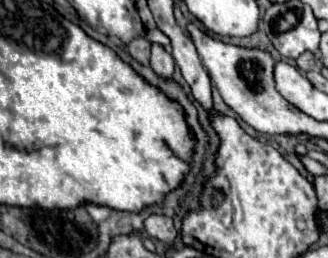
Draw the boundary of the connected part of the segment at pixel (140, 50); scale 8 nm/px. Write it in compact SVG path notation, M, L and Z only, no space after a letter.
M144 35L134 37L134 39L128 43L128 51L130 51L130 55L132 55L134 59L138 59L138 61L144 63L144 65L148 65L148 61L150 61L150 43L146 41Z

